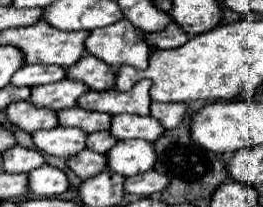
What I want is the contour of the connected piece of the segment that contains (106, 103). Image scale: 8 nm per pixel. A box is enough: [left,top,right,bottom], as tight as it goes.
[78,81,150,115]

